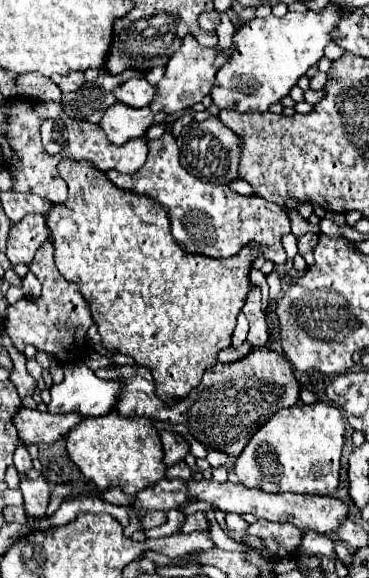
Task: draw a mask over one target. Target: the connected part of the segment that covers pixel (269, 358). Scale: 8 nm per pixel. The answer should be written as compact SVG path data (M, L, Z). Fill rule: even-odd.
M254 347L244 359L238 359L234 363L216 363L214 367L210 367L204 377L202 383L192 389L186 397L176 399L172 405L166 405L158 395L156 395L156 385L152 379L152 373L146 367L136 367L132 369L132 365L124 365L124 367L104 367L95 371L95 374L102 379L116 379L122 377L126 379L126 387L120 395L120 401L116 403L116 411L122 417L150 417L154 421L162 421L168 425L184 425L190 435L200 441L204 447L208 449L216 449L222 451L230 457L238 457L242 453L242 449L248 445L248 439L270 419L270 415L274 415L278 409L282 407L292 407L300 401L300 383L294 377L294 371L290 367L290 361L284 359L280 353L276 353L274 349L264 347Z

